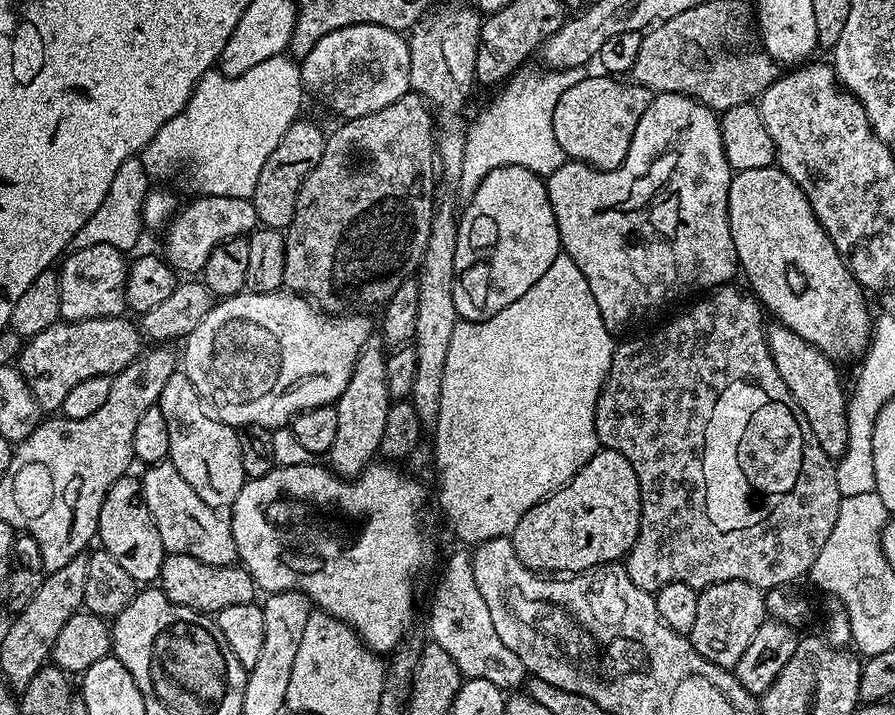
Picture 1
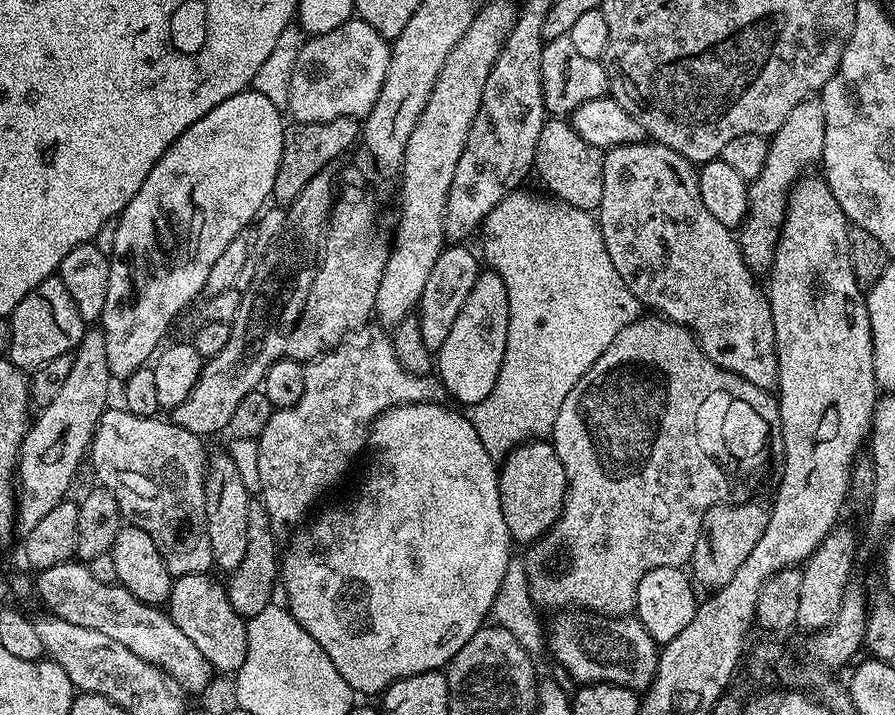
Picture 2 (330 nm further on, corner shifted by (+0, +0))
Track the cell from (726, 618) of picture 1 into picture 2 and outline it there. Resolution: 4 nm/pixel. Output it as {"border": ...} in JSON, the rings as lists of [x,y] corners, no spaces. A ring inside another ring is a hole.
{"border":[[[744,500],[741,504],[732,504],[733,502],[721,502],[714,505],[710,510],[706,510],[706,514],[704,515],[704,521],[702,522],[702,526],[700,527],[700,531],[702,533],[702,539],[696,543],[696,554],[692,557],[690,564],[691,567],[696,567],[695,575],[698,577],[700,575],[700,580],[704,584],[716,584],[715,586],[723,586],[726,582],[730,582],[730,578],[734,574],[734,570],[738,570],[738,566],[742,566],[742,562],[746,562],[746,558],[750,558],[750,550],[754,550],[754,546],[758,546],[758,542],[762,538],[762,534],[766,530],[766,526],[768,525],[768,516],[769,509],[767,507],[760,505],[756,500]]]}

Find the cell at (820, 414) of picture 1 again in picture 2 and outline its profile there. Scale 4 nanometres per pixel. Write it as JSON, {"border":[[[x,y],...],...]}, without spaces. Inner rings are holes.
{"border":[[[655,142],[617,144],[607,149],[602,156],[602,202],[598,223],[614,270],[622,274],[622,282],[626,282],[630,294],[637,296],[645,309],[689,329],[706,359],[722,370],[738,374],[759,388],[776,388],[778,358],[768,300],[752,292],[748,285],[750,272],[741,257],[733,229],[718,222],[718,218],[706,210],[700,177],[692,161]]]}

